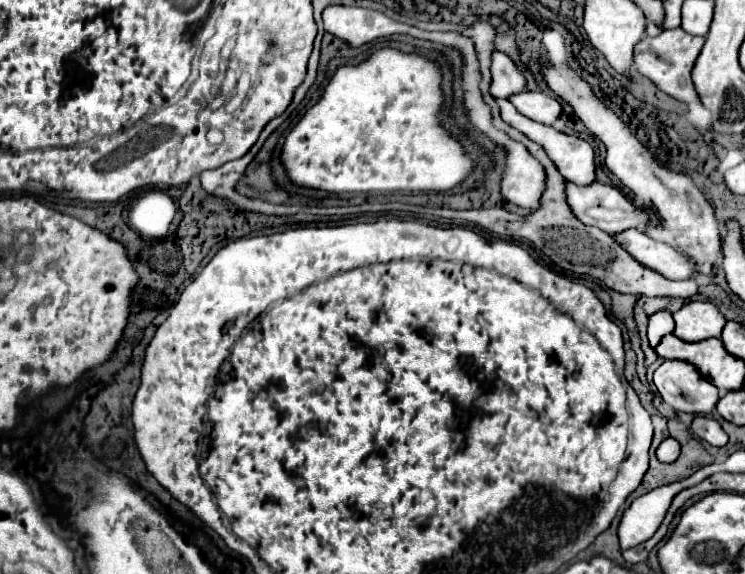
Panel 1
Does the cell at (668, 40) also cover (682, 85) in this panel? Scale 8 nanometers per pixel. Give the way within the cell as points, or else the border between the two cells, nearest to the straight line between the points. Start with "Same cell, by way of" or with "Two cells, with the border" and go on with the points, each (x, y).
Same cell, by way of (682, 82)

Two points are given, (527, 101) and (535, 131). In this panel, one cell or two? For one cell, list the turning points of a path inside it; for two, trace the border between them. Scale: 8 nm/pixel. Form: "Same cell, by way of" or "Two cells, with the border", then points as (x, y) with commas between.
Two cells, with the border (509, 99), (511, 100), (511, 103), (524, 116), (527, 116), (529, 119), (535, 120), (536, 122), (541, 122), (542, 124), (552, 125)

